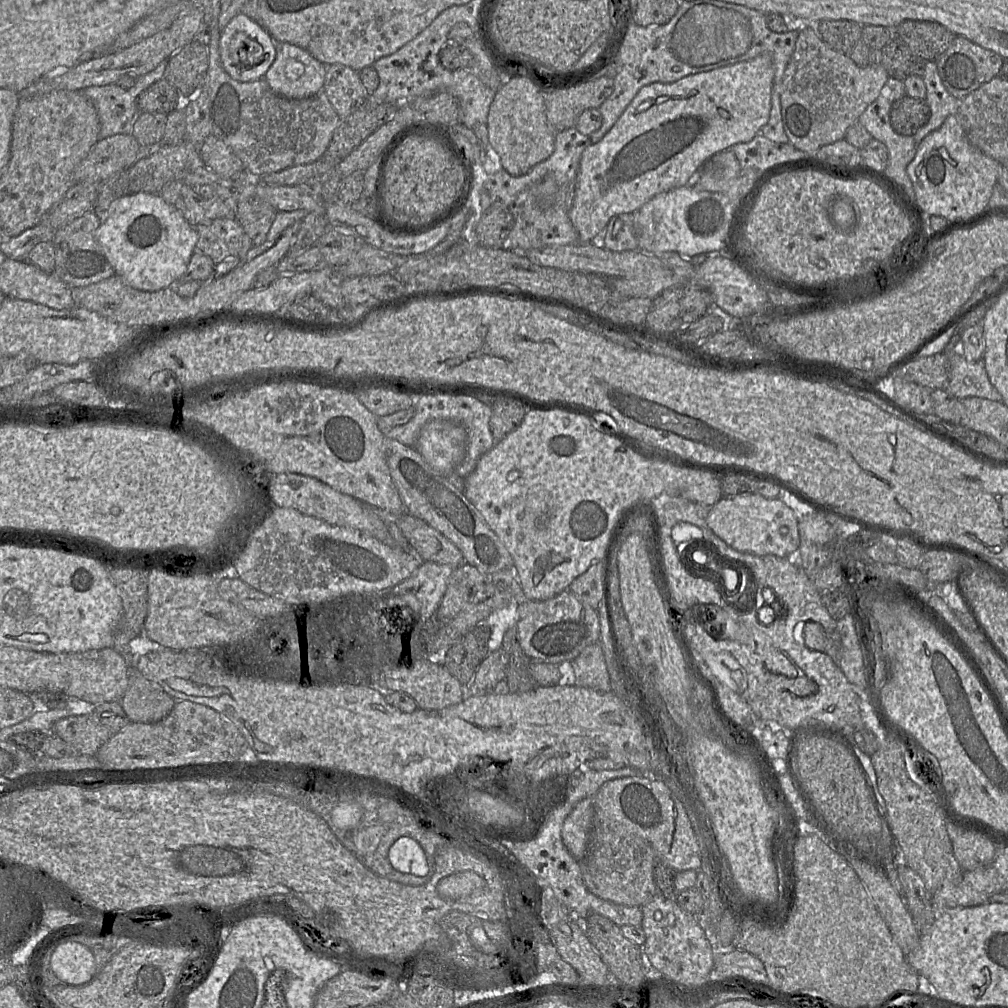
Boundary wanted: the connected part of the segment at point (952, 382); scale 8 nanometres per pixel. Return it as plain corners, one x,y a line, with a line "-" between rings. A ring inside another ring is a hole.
951,352
944,353
950,361
950,377
945,390
957,397
979,397
1002,402
999,391
990,382
984,359
968,362
964,356

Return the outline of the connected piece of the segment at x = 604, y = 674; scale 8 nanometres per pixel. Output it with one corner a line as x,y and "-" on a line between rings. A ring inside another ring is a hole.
599,641
588,645
571,661
574,685
599,692
611,691
610,679

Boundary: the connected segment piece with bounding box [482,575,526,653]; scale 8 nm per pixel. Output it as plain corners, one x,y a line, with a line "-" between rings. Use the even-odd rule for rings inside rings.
516,575
511,583
511,588
513,597
510,603
506,607
491,613
489,617
482,622
484,626
490,629
490,638
488,641
489,653
493,653
501,648
504,634
511,627
516,626
519,605
526,600

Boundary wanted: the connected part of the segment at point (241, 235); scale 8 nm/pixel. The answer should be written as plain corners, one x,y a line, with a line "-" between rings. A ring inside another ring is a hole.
233,217
202,222
195,227
199,239
195,251
200,251
217,264
228,257
245,255
253,243

